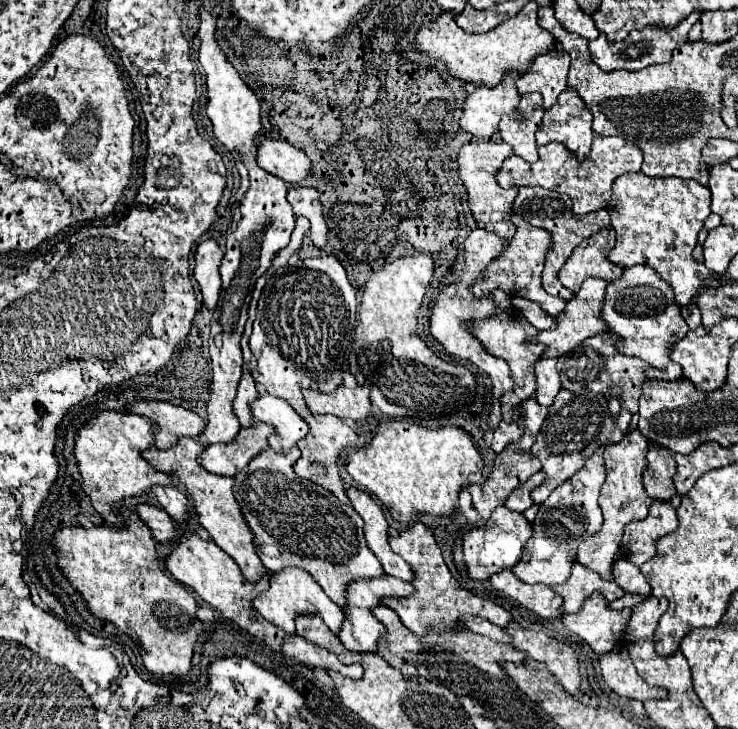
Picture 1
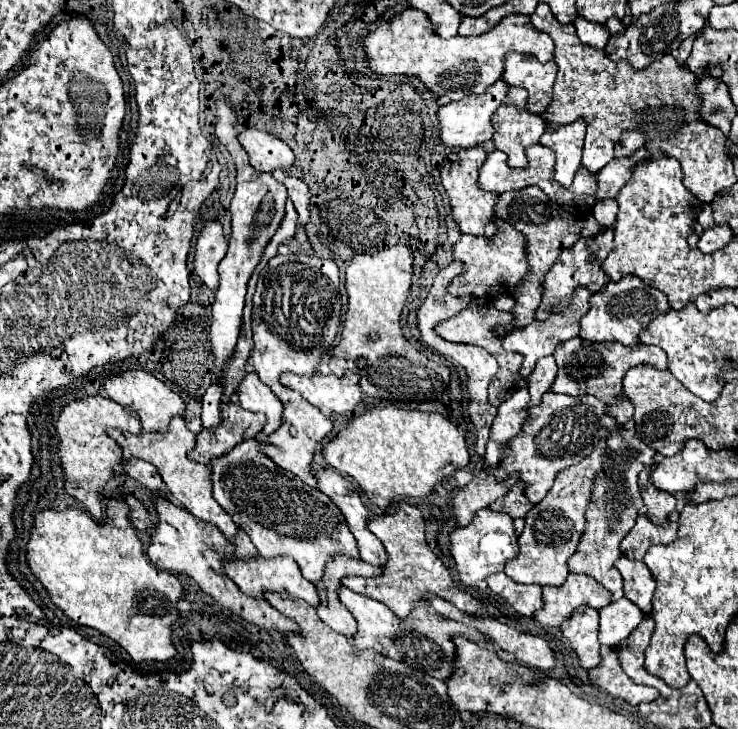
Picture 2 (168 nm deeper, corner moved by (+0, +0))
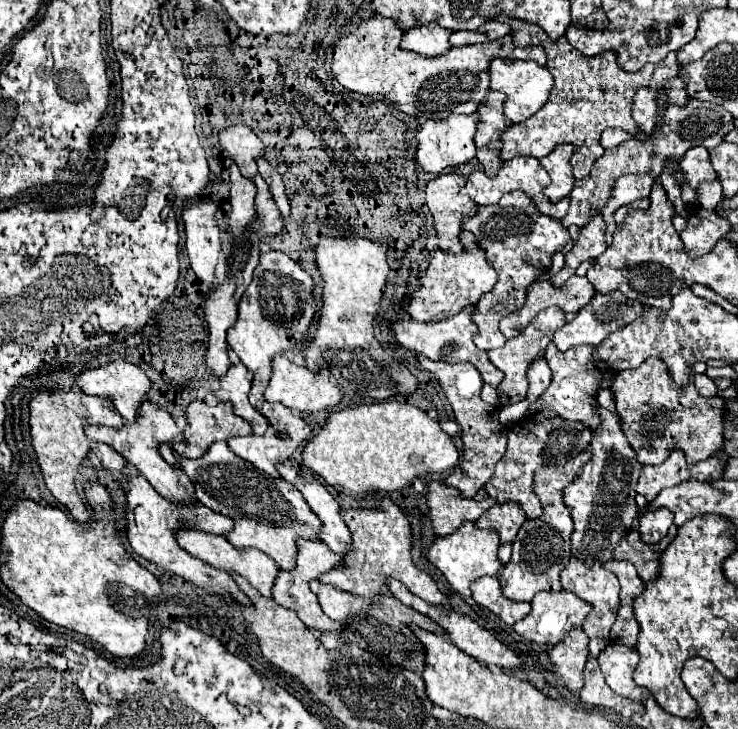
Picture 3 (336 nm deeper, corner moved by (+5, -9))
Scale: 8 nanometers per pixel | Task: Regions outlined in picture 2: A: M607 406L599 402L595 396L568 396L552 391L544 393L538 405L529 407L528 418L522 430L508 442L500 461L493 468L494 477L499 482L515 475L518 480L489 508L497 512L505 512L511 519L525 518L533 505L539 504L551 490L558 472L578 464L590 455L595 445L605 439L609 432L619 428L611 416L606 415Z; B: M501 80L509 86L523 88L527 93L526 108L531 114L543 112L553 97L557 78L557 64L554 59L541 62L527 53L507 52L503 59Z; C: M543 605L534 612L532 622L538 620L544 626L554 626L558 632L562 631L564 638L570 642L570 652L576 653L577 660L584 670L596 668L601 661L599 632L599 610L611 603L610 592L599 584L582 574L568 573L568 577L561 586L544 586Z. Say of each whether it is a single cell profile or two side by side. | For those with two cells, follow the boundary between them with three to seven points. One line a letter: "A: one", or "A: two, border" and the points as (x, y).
A: two, border (518, 479), (524, 487), (526, 497), (533, 504)
B: one
C: two, border (598, 611), (589, 605), (582, 604), (570, 617), (565, 618), (557, 628)

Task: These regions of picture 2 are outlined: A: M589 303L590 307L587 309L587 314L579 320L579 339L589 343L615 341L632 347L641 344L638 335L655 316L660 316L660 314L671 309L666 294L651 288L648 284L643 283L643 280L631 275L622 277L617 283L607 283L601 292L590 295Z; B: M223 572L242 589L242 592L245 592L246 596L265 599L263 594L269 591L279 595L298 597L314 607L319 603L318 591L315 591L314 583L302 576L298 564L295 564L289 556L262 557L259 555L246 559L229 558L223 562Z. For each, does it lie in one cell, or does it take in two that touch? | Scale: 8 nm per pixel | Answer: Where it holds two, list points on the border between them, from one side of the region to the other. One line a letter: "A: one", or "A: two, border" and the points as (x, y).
A: one
B: one

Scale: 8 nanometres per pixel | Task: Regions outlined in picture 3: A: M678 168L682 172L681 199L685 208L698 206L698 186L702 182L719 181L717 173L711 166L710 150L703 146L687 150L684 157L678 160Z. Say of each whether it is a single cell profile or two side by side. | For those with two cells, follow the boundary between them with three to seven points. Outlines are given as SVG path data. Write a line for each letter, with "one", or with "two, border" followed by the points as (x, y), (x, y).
A: one

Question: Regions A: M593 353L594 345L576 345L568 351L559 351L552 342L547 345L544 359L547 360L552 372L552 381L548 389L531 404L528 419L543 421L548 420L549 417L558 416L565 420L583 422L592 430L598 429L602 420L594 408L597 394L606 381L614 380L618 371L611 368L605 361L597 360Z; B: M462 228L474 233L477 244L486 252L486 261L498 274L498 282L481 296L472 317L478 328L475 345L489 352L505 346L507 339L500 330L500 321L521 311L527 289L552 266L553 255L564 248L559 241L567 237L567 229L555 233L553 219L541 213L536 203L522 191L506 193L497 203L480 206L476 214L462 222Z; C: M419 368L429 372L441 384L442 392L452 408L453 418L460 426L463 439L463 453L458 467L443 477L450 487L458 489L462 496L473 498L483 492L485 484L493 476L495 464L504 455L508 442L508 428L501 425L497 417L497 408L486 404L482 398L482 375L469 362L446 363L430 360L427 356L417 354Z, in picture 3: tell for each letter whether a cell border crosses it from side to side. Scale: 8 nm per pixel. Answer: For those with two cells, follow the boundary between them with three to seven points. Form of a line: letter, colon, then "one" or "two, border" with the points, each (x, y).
A: one
B: one
C: one

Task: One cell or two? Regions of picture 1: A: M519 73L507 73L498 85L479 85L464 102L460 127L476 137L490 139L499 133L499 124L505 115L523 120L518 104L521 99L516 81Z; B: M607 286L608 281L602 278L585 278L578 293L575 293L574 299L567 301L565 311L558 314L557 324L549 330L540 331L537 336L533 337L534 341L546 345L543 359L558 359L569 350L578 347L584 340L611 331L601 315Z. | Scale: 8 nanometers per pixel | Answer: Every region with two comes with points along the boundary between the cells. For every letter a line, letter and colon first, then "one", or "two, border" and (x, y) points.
A: one
B: one

